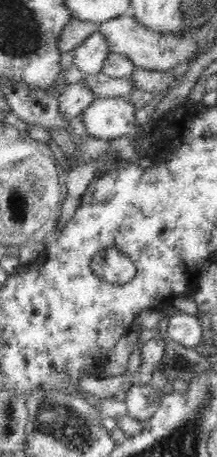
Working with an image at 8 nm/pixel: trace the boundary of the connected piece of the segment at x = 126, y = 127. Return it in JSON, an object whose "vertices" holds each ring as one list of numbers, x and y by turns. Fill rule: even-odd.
{"vertices":[[125,96,103,97,92,101,82,119,87,137,111,140,128,135,136,124,136,105]]}

